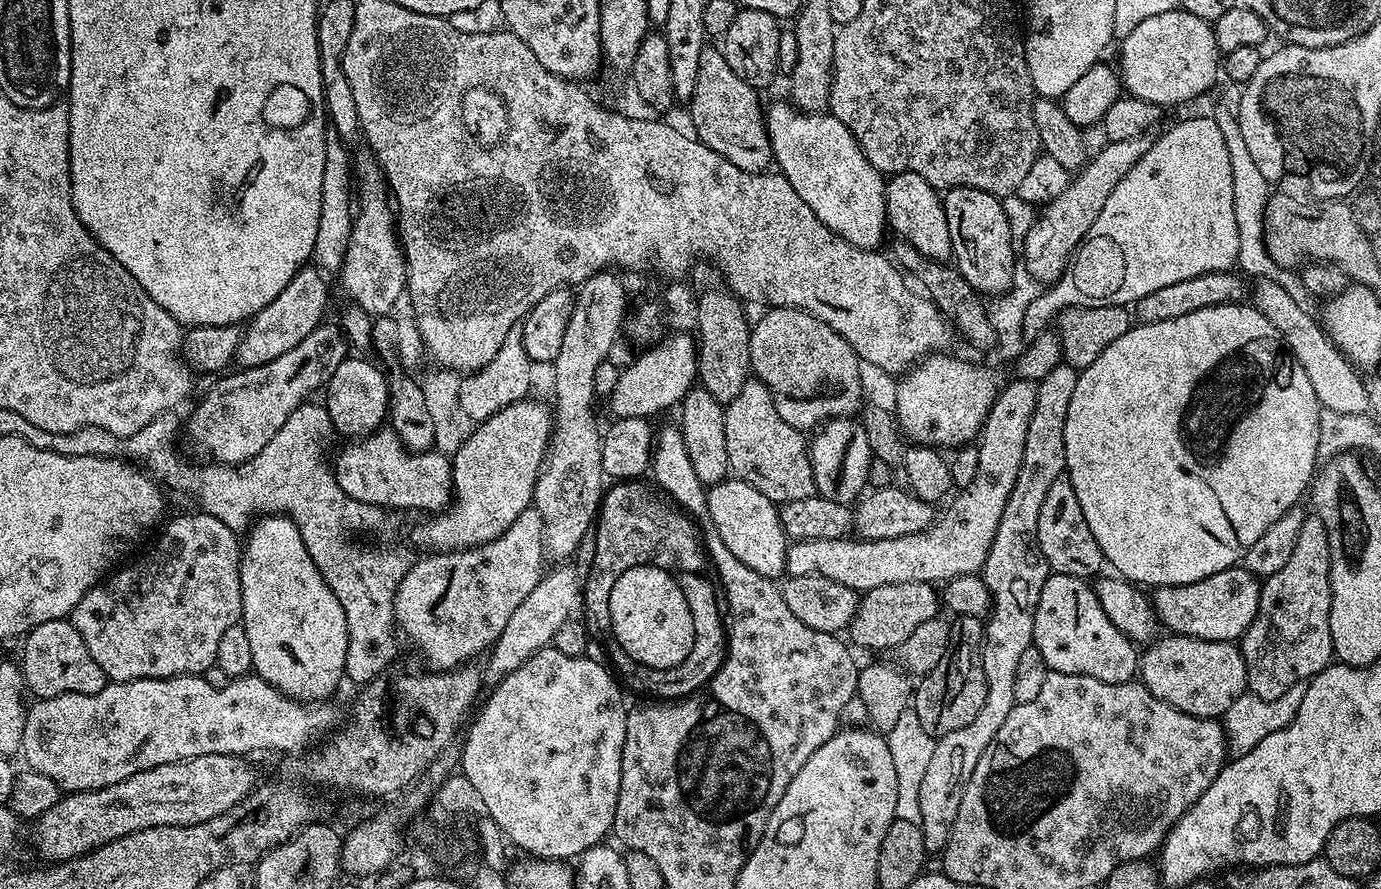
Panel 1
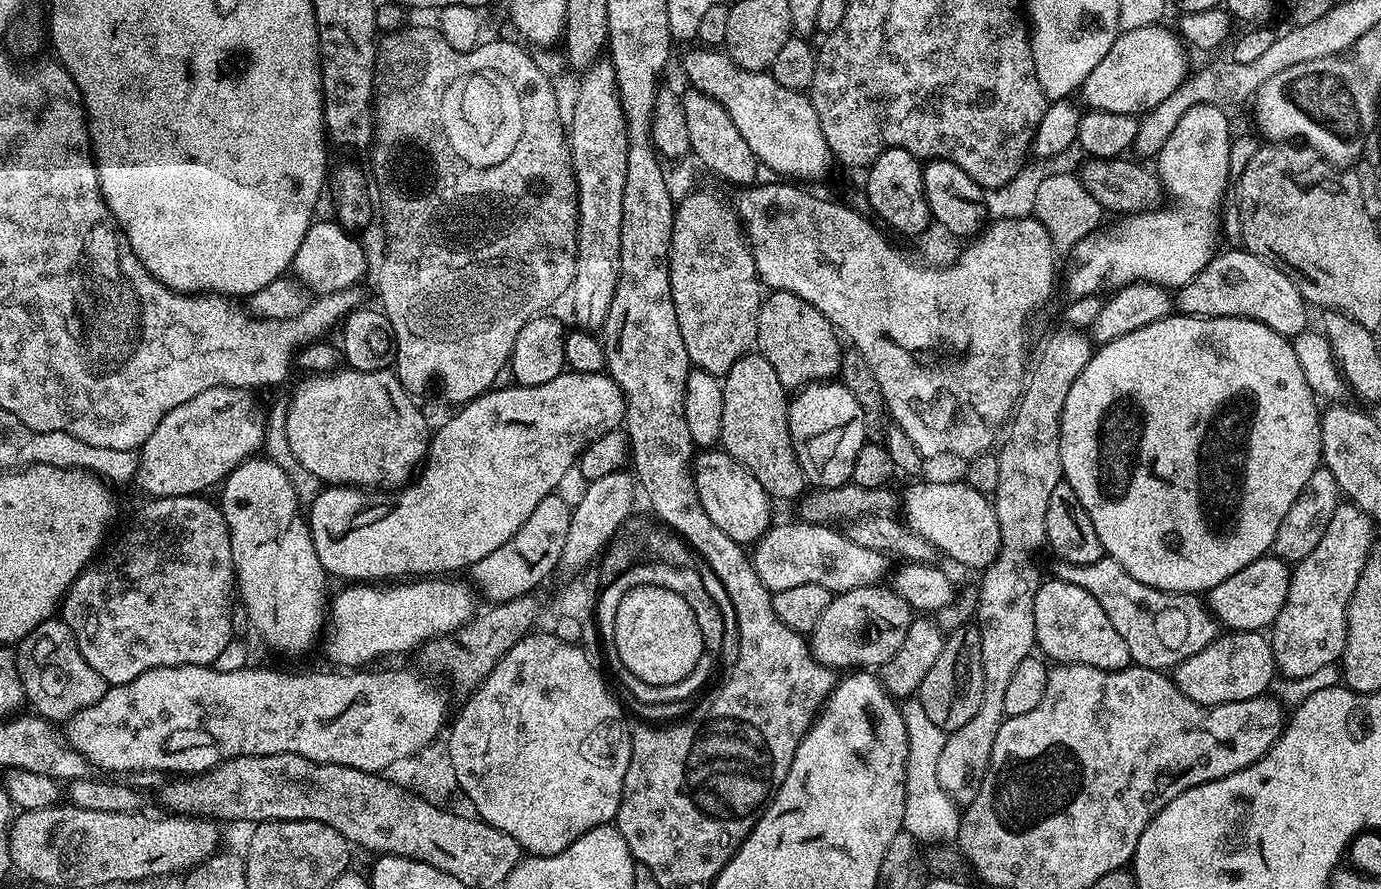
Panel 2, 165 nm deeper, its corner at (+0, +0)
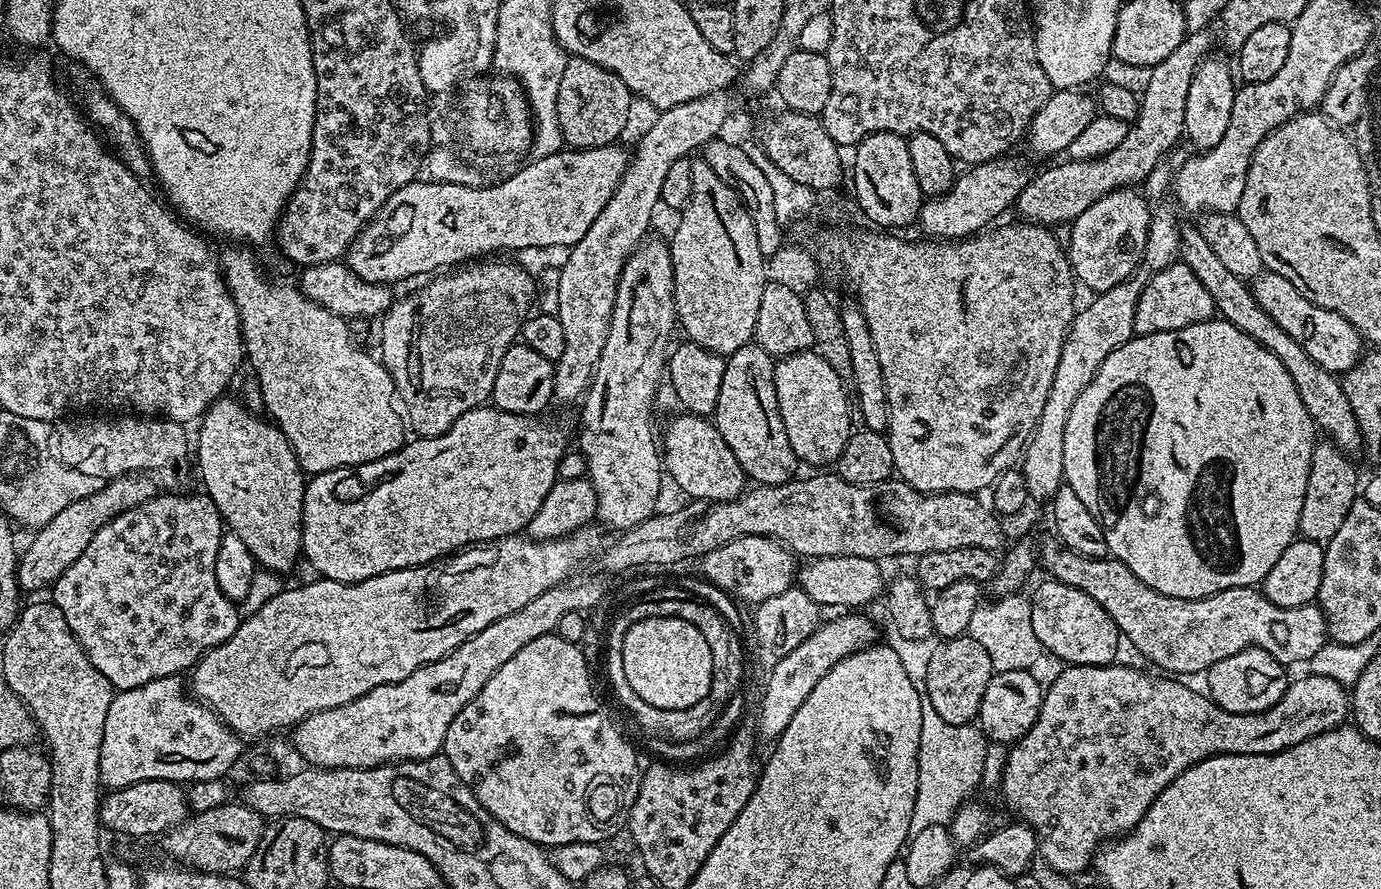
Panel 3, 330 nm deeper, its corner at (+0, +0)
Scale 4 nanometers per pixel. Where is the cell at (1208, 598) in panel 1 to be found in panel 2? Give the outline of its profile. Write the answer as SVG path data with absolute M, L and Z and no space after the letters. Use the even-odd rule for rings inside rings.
M1275 554L1250 562L1226 582L1218 582L1206 594L1206 603L1217 621L1233 632L1259 632L1271 629L1288 597L1292 574L1289 565Z

